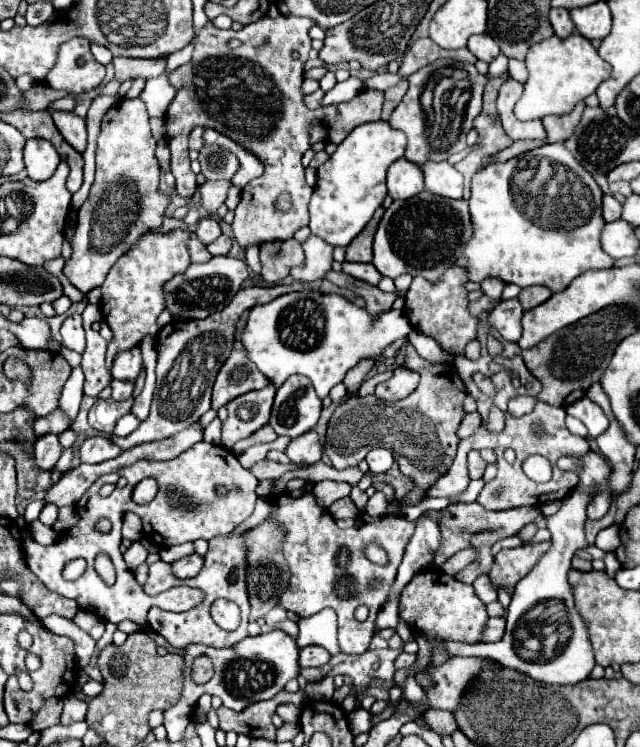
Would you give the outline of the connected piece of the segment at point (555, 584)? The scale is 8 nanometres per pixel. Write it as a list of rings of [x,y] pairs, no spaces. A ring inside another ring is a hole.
[[[576,487],[568,497],[562,499],[562,507],[558,513],[548,517],[548,529],[552,533],[552,547],[542,555],[542,559],[534,565],[534,569],[516,585],[516,591],[512,595],[512,603],[508,607],[506,619],[508,619],[508,629],[504,637],[498,643],[456,643],[456,641],[444,641],[444,649],[454,657],[490,657],[502,665],[508,665],[520,673],[528,673],[532,679],[542,681],[542,683],[556,683],[556,685],[574,685],[590,677],[594,663],[594,651],[588,639],[588,629],[584,621],[576,615],[574,607],[574,595],[568,585],[566,573],[570,571],[570,559],[572,555],[580,549],[586,547],[584,539],[584,523],[586,523],[586,507],[596,495],[596,487]]]

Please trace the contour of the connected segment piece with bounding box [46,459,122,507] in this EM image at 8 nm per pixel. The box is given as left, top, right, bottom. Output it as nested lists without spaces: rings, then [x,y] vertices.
[[[116,459],[104,461],[98,465],[78,465],[76,469],[64,473],[56,485],[52,485],[46,493],[46,499],[54,503],[56,507],[64,505],[76,505],[76,501],[88,491],[88,487],[104,473],[120,471],[120,463]]]

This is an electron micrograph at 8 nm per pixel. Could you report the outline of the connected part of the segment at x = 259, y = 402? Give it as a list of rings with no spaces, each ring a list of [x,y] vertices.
[[[268,385],[260,391],[250,391],[250,393],[244,393],[244,395],[232,399],[226,405],[228,419],[222,423],[220,445],[226,449],[232,449],[236,441],[240,441],[242,437],[248,437],[256,429],[264,427],[270,417],[274,395],[276,395],[276,387]]]

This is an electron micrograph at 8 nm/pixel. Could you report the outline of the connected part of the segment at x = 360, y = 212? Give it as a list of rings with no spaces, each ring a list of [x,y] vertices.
[[[388,121],[364,123],[356,127],[336,149],[336,153],[318,167],[318,183],[310,199],[310,231],[332,247],[346,247],[370,221],[386,197],[386,169],[404,155],[406,135]]]

